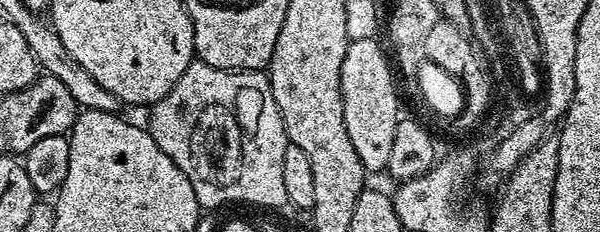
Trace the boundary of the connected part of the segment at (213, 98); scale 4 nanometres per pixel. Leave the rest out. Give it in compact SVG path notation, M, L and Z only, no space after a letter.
M194 58L193 62L187 65L183 77L175 81L175 89L171 89L167 97L152 104L149 113L147 130L150 137L155 141L155 145L159 145L159 149L163 149L163 153L167 153L167 157L171 157L171 161L175 161L175 165L179 165L179 169L183 169L183 173L187 173L187 181L191 181L191 189L195 189L195 197L201 202L202 208L213 209L209 207L221 207L224 203L254 203L257 207L284 208L286 206L287 192L283 186L283 152L287 150L290 142L283 125L283 117L279 113L279 105L275 105L275 97L271 93L269 77L265 71L215 69L215 65L207 65L203 60Z

